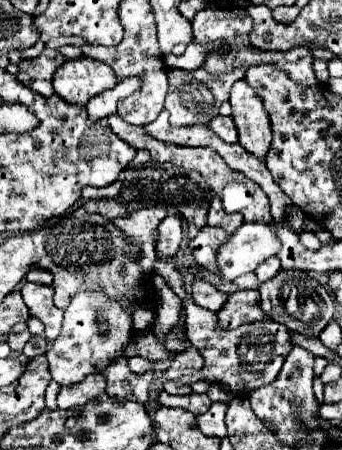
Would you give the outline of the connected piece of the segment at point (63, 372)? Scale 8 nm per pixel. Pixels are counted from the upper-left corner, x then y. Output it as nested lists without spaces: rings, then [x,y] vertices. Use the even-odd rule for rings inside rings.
[[[96,290],[78,292],[64,310],[64,322],[62,322],[60,336],[46,350],[52,378],[60,386],[70,386],[70,384],[84,380],[84,376],[88,374],[102,372],[108,364],[124,356],[124,348],[130,342],[132,332],[134,332],[132,318],[122,308],[122,304],[118,304],[118,300],[106,296],[104,292],[96,292]],[[100,316],[104,316],[106,320],[106,326],[108,326],[106,334],[100,334],[100,322],[98,322]]]

